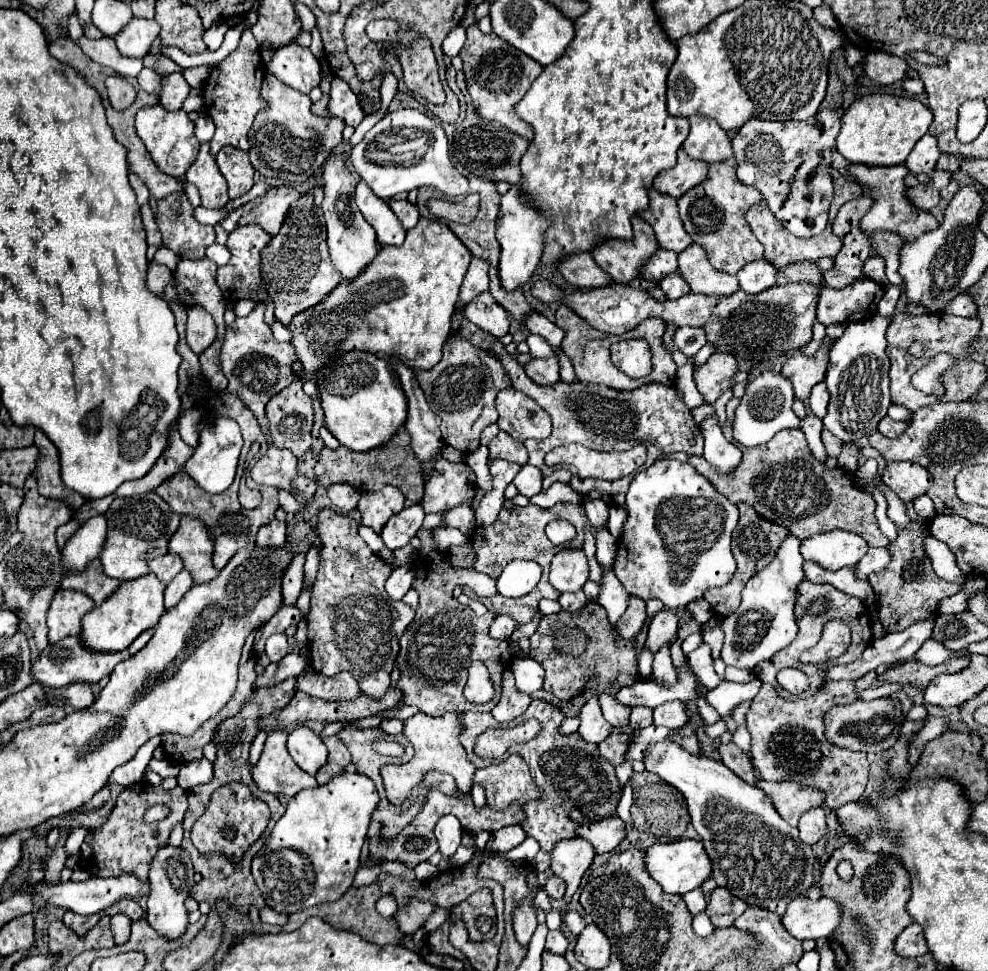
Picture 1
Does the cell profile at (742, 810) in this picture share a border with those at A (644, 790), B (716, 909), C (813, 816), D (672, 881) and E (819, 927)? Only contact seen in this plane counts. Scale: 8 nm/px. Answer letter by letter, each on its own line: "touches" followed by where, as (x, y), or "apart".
A: touches (672, 786)
B: touches (734, 894)
C: touches (800, 839)
D: touches (706, 854)
E: touches (789, 902)

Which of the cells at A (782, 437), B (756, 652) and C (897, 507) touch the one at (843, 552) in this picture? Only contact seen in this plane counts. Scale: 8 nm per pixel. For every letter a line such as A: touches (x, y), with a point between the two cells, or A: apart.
A: touches (843, 531)
B: touches (800, 551)
C: apart

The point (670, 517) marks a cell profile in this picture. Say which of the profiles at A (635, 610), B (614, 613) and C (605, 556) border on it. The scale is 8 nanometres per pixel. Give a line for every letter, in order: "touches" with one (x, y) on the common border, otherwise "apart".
A: touches (638, 597)
B: touches (620, 582)
C: touches (614, 554)

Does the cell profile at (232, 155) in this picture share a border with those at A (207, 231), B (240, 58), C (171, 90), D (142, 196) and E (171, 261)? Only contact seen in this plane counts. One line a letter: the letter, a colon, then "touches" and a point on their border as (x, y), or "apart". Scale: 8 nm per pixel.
A: apart
B: touches (231, 146)
C: apart
D: apart
E: apart

